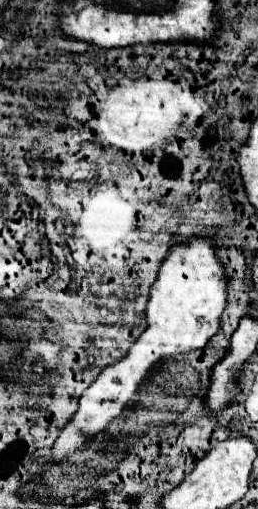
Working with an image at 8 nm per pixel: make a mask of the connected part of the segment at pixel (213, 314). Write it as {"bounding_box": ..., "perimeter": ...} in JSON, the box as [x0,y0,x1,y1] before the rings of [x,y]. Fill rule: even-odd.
{"bounding_box":[52,237,226,461],"perimeter":[[[192,237],[186,243],[178,243],[170,249],[166,261],[160,267],[158,279],[152,285],[150,301],[146,309],[146,331],[134,341],[130,353],[106,367],[98,379],[84,391],[80,397],[78,413],[72,423],[60,433],[58,441],[52,447],[56,461],[84,451],[84,445],[90,443],[106,425],[126,409],[126,403],[138,391],[140,383],[148,377],[154,363],[160,359],[182,355],[194,349],[202,349],[218,329],[218,319],[226,307],[226,277],[224,267],[216,261],[216,249],[206,237]]]}

